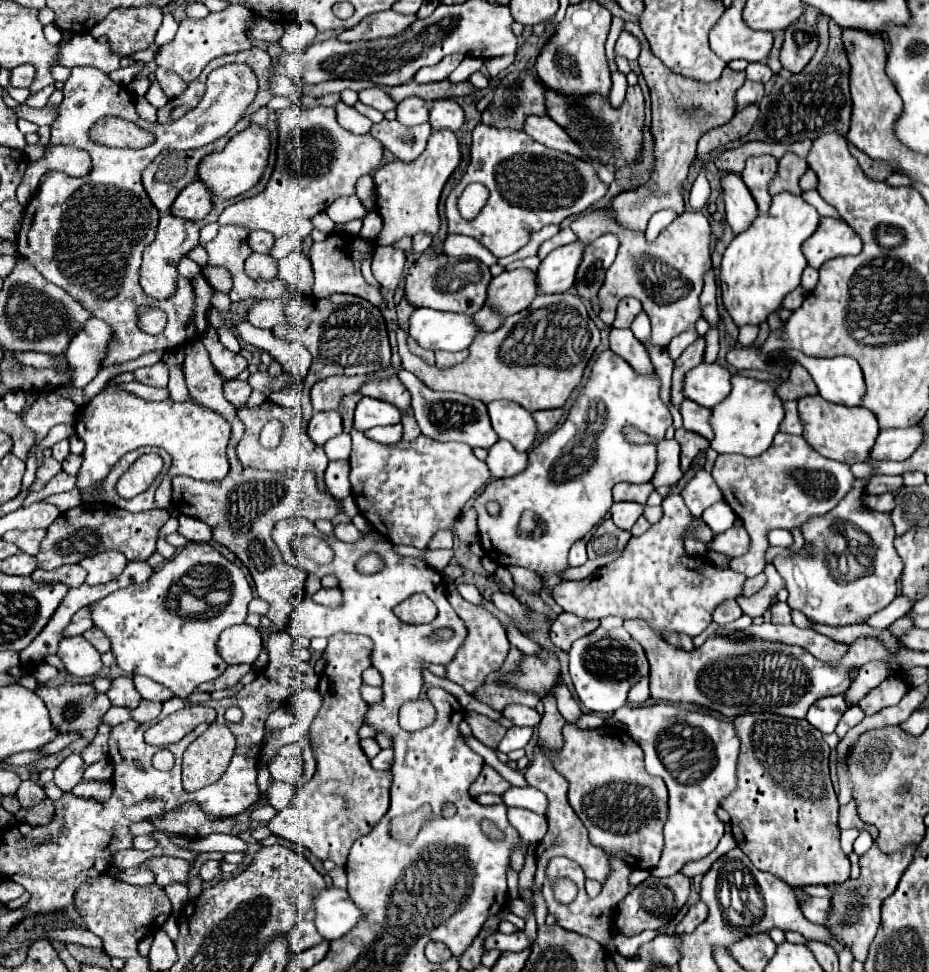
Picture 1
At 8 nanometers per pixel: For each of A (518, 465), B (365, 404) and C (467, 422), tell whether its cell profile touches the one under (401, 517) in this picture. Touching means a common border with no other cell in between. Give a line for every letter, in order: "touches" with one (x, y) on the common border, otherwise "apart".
A: touches (488, 469)
B: touches (358, 429)
C: touches (446, 441)

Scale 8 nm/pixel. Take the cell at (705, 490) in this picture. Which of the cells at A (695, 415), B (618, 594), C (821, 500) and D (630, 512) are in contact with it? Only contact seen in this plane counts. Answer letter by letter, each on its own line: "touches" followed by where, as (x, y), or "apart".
A: apart
B: touches (686, 506)
C: touches (717, 485)
D: apart

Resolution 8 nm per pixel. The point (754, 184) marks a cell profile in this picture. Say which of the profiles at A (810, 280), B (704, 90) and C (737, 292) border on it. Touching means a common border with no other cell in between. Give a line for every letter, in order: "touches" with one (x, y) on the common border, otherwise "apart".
A: apart
B: apart
C: touches (768, 208)

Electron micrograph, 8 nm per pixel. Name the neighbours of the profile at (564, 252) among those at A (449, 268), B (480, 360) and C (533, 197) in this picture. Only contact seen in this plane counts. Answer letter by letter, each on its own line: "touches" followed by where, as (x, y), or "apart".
A: apart
B: touches (556, 292)
C: apart

